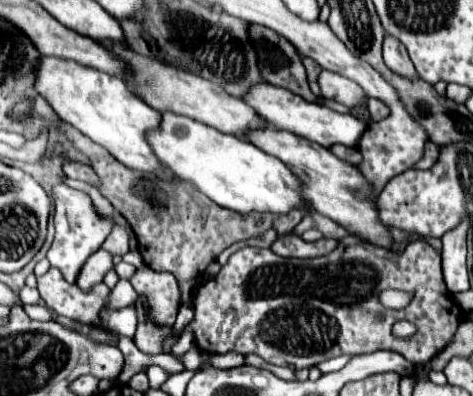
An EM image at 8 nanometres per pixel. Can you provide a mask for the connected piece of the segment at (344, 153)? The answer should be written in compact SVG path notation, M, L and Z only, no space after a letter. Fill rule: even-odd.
M334 144L332 148L330 148L340 160L350 160L350 162L354 162L352 158L356 158L356 162L360 162L362 160L362 156L360 156L360 152L356 150L356 148L350 148L350 146L342 146L342 144Z

